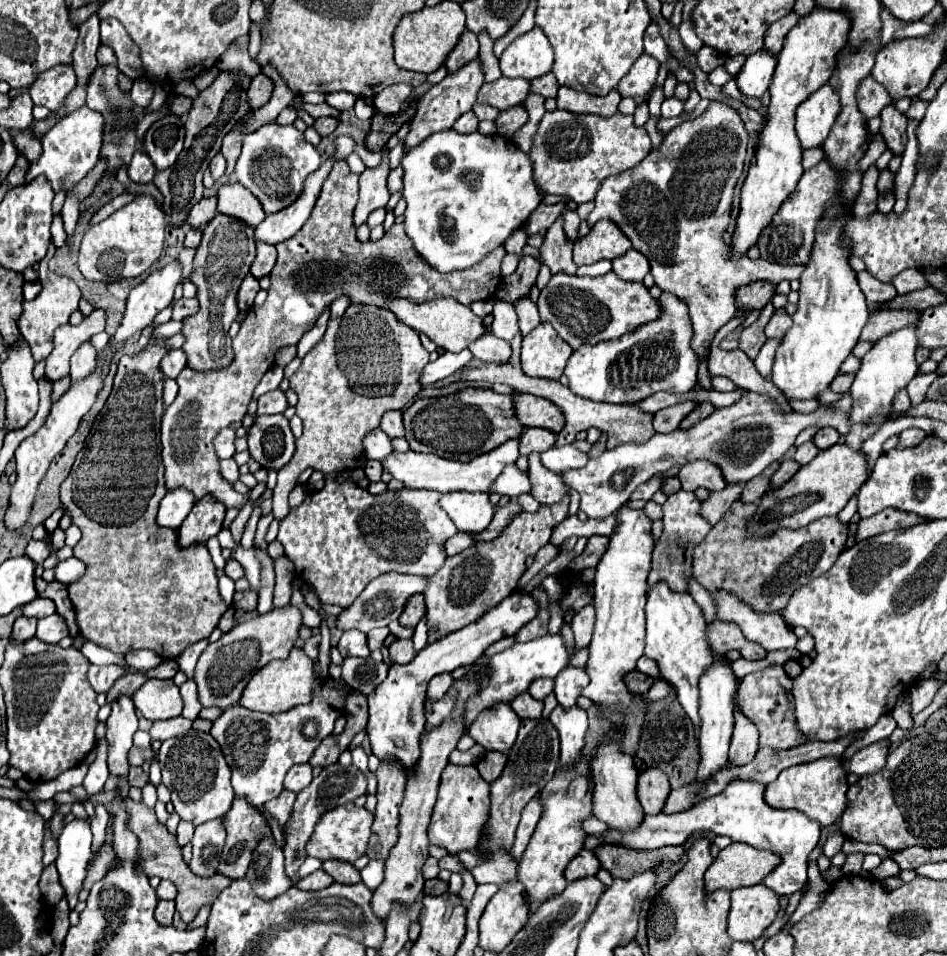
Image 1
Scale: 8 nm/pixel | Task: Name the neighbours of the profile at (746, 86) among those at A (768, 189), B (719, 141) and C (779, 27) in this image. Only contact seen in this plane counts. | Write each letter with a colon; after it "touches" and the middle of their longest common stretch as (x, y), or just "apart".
A: touches (773, 72)
B: apart
C: touches (770, 51)

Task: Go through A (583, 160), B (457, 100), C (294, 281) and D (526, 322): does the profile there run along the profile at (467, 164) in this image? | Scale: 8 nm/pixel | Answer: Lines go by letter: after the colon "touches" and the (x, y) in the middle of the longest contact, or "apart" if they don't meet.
A: touches (532, 171)
B: touches (428, 136)
C: touches (435, 267)
D: apart

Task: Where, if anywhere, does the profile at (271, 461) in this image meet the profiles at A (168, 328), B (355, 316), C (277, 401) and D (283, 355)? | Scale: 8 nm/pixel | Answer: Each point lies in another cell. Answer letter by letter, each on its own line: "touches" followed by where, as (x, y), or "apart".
A: apart
B: touches (292, 456)
C: touches (271, 414)
D: apart

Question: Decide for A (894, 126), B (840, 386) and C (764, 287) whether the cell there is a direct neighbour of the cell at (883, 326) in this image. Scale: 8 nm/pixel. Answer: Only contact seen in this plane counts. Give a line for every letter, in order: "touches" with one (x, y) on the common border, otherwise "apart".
A: apart
B: apart
C: apart

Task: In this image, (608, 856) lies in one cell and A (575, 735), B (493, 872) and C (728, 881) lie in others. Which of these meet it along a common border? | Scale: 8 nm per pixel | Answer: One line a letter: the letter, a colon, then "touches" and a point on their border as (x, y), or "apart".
A: apart
B: apart
C: apart

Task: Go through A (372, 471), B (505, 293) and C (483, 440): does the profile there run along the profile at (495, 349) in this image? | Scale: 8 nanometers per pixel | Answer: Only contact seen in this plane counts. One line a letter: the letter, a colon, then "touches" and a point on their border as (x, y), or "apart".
A: apart
B: apart
C: apart

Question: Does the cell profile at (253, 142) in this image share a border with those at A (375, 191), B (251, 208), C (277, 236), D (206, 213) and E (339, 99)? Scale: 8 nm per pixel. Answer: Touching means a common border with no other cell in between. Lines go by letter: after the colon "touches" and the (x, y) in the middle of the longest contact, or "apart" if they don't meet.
A: apart
B: touches (253, 194)
C: touches (300, 192)
D: apart
E: apart

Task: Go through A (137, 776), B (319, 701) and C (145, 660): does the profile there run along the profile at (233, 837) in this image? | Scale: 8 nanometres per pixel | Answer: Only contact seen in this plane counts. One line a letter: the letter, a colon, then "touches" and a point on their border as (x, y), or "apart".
A: apart
B: touches (247, 800)
C: apart

